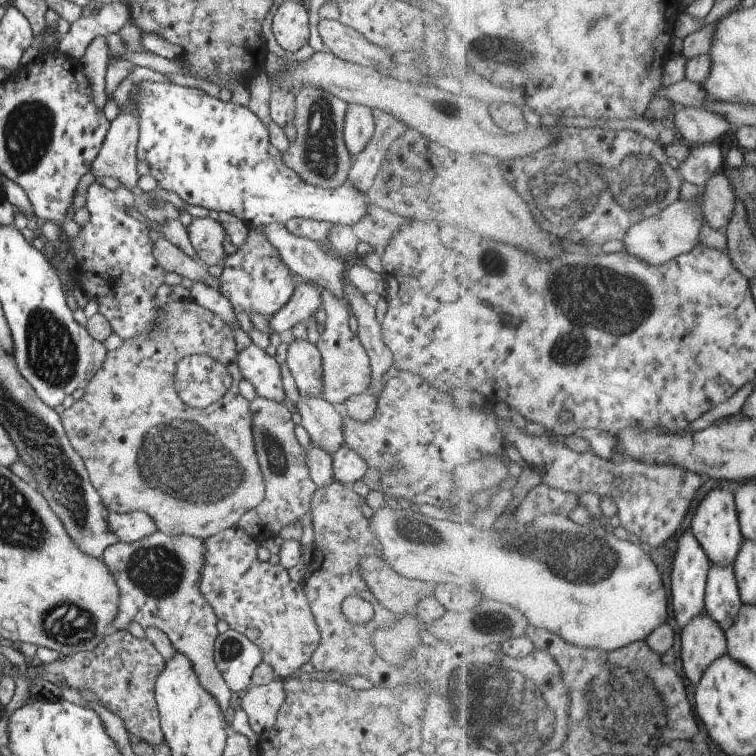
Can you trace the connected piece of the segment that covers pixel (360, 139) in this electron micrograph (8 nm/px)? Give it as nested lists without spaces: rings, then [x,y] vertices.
[[[348,104],[342,123],[342,140],[350,156],[365,148],[373,130],[372,110],[364,105]]]

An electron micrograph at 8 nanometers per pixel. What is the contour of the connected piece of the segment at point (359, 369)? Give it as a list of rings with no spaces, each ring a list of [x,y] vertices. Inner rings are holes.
[[[289,272],[291,278],[295,278],[297,284],[308,284],[318,291],[320,308],[325,311],[325,323],[323,332],[318,335],[314,343],[320,355],[322,390],[320,396],[329,405],[345,403],[352,395],[359,395],[368,392],[370,384],[370,366],[365,350],[361,347],[358,337],[351,332],[349,324],[352,322],[349,309],[343,301],[331,295],[326,288],[316,285],[314,282],[301,279],[293,272]]]

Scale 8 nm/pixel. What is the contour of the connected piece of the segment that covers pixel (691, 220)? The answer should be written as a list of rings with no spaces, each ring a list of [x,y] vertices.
[[[698,197],[688,201],[681,199],[659,215],[647,217],[638,224],[633,224],[623,240],[625,252],[655,267],[668,264],[684,253],[692,252],[699,244],[701,224],[706,223],[700,202]]]

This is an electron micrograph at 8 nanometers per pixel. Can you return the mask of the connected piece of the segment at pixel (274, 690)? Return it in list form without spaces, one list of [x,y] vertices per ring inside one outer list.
[[[273,680],[265,686],[249,686],[239,706],[247,716],[248,726],[257,737],[275,723],[279,706],[284,700],[283,684]]]

